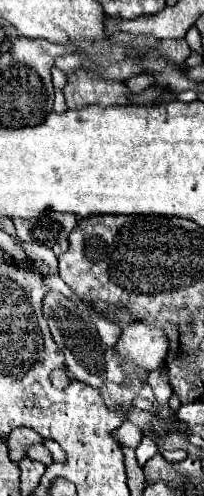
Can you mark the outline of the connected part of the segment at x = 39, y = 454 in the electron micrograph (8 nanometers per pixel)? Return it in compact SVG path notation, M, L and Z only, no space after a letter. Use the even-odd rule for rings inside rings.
M35 444L35 446L31 446L31 448L27 450L27 456L29 456L31 460L39 460L39 462L43 462L45 466L49 466L51 462L53 462L51 452L49 452L43 444Z

